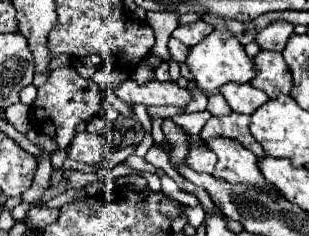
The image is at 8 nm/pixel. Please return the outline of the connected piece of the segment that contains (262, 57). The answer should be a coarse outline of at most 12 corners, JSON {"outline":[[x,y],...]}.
{"outline":[[276,51],[254,57],[252,85],[270,99],[288,95],[292,73]]}

